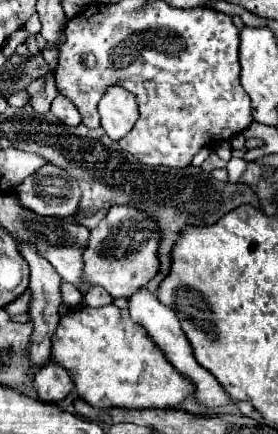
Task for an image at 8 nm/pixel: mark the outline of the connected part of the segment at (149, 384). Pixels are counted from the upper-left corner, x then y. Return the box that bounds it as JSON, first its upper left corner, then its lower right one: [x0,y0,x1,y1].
[50,305,192,409]

